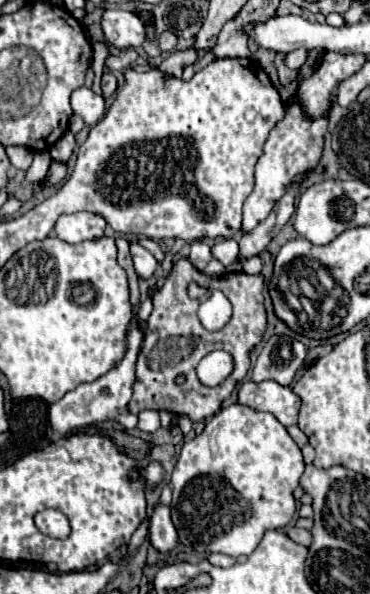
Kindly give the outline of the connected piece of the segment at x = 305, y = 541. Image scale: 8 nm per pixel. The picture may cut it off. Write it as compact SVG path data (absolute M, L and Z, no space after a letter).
M291 526L291 528L287 530L287 536L289 536L293 542L301 544L301 546L309 546L309 544L311 544L311 532L305 530L305 528L299 528L299 526Z

